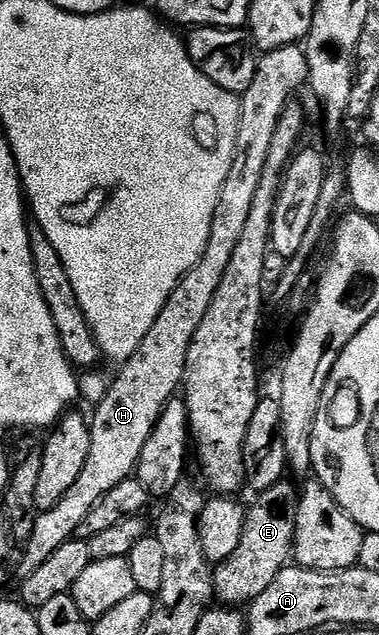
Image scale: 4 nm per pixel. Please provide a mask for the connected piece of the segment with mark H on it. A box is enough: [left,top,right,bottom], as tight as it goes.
[20,44,308,574]

